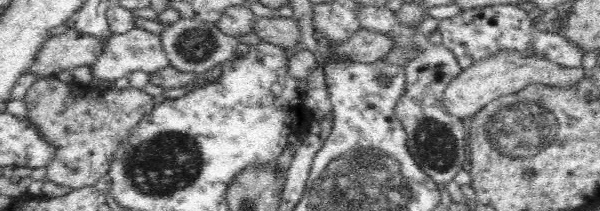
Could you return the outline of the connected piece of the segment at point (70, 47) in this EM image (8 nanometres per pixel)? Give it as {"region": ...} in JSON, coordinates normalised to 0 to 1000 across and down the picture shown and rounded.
{"region":[[[115,133],[105,161],[77,180],[58,261],[57,299],[45,336],[60,351],[65,374],[82,370],[82,360],[93,365],[98,341],[118,336],[132,313],[150,318],[165,275],[170,237],[172,209],[163,180]]]}

